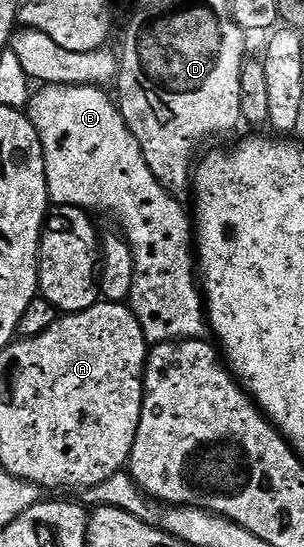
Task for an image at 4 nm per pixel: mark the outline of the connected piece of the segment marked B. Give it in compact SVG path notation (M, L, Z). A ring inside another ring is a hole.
M42 85L37 88L31 94L30 101L28 104L28 114L30 116L30 120L32 121L32 125L36 129L36 133L40 137L40 141L42 142L42 152L44 153L44 161L46 162L46 188L48 189L48 193L50 194L51 204L57 205L59 207L78 207L81 211L87 213L95 213L94 211L99 211L102 215L111 215L112 218L118 222L117 230L120 232L123 239L126 240L126 244L130 246L130 252L132 253L132 257L134 258L134 280L132 281L132 289L130 290L130 297L128 300L128 306L131 311L133 311L134 315L140 321L140 329L144 329L144 337L146 338L147 344L153 345L156 343L177 343L179 339L201 339L203 336L207 334L208 331L208 316L206 314L206 309L204 306L204 296L200 290L200 279L196 274L196 239L192 234L192 219L188 214L187 208L186 211L184 208L178 204L179 200L175 198L175 196L171 195L169 191L166 191L162 185L158 181L156 181L156 177L152 177L152 169L148 169L148 161L144 161L144 153L140 149L140 141L136 141L136 137L133 133L128 129L128 125L124 121L124 117L122 116L122 112L118 110L118 104L115 102L113 98L110 99L105 95L106 91L103 90L101 86L95 85Z

